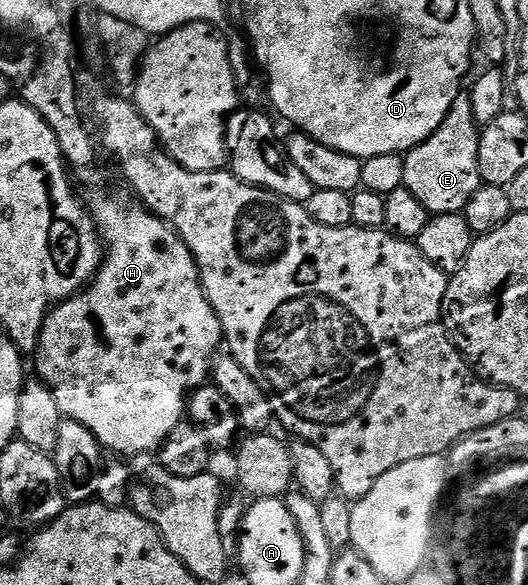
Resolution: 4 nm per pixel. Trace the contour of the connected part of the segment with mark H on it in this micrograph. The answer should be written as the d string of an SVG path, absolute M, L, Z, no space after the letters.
M131 195L128 196L100 196L93 204L90 204L92 221L96 223L96 234L104 247L100 267L96 269L96 275L92 277L87 287L71 296L69 300L63 300L44 317L40 341L37 342L34 353L37 372L35 375L40 383L47 386L54 394L54 402L58 402L61 417L74 422L82 422L82 426L86 426L86 430L90 430L94 438L98 438L100 445L109 453L119 454L124 458L144 456L147 452L159 453L170 430L174 430L185 419L186 405L192 393L209 383L214 357L221 351L219 348L222 348L218 314L206 298L200 281L200 271L191 250L184 245L184 240L172 229L168 221L159 220L143 204L137 202Z

